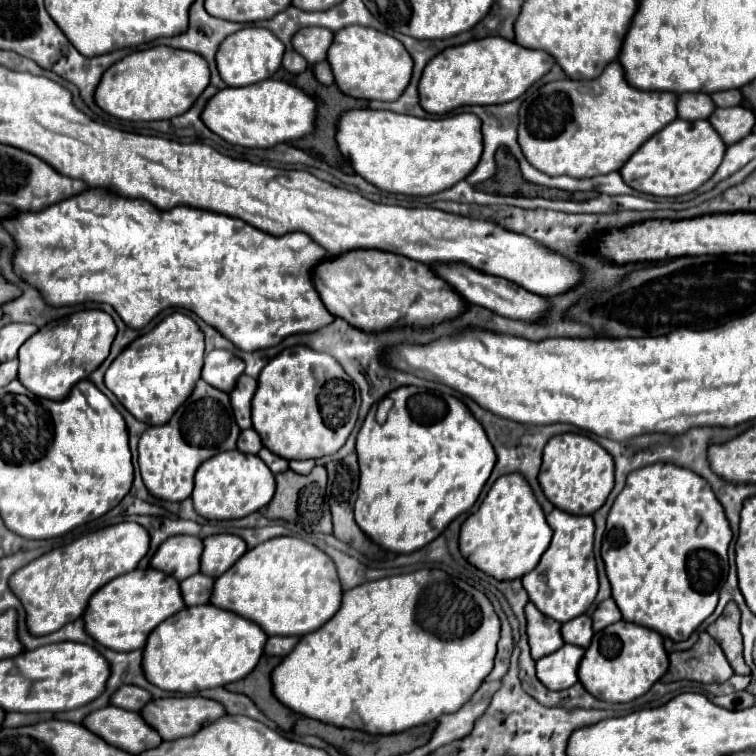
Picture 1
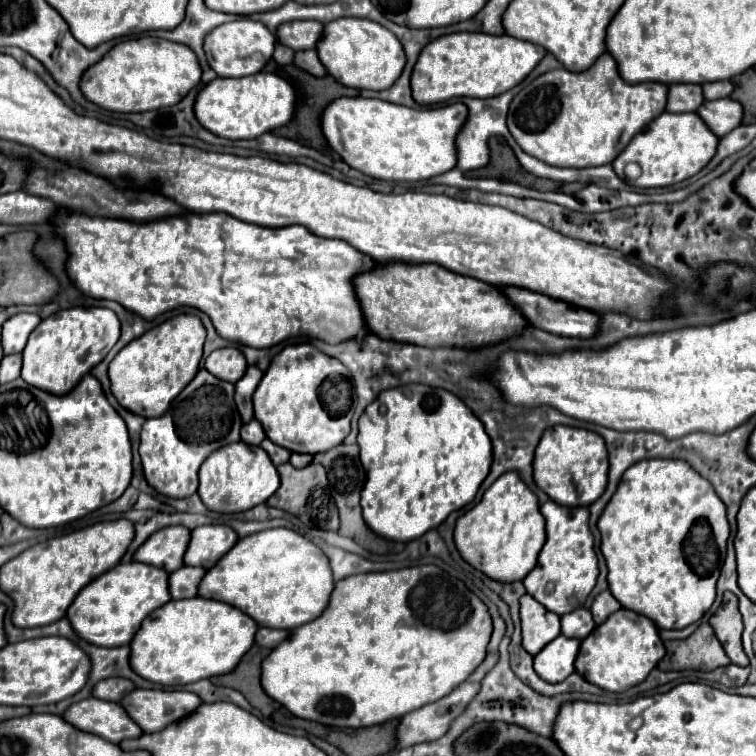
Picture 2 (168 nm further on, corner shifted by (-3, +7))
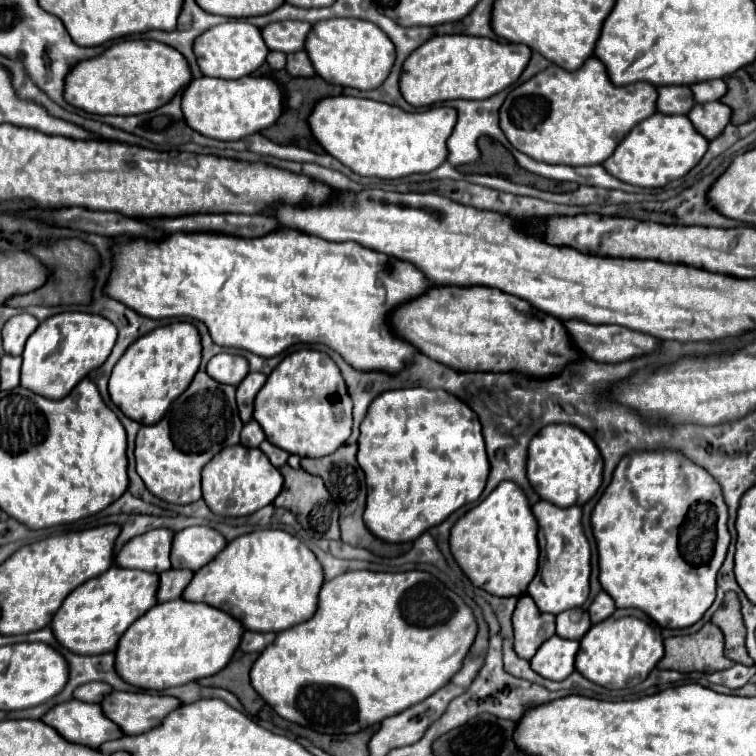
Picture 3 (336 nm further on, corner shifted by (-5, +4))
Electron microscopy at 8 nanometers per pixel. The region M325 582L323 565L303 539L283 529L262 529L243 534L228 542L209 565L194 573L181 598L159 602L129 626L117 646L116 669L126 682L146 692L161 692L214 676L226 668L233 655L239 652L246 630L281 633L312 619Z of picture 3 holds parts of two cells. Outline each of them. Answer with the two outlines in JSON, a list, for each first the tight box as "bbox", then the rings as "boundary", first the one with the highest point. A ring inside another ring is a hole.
[{"bbox":[182,529,325,633],"boundary":[[[262,529],[243,534],[228,542],[209,565],[202,566],[194,573],[193,580],[184,590],[182,597],[188,602],[205,603],[223,610],[239,620],[246,630],[281,633],[314,617],[319,605],[319,594],[325,582],[323,565],[303,539],[298,539],[283,529]]]},{"bbox":[116,597,246,692],"boundary":[[[183,597],[159,602],[158,606],[153,606],[123,634],[116,650],[116,669],[126,682],[146,692],[161,692],[167,688],[183,686],[214,676],[226,668],[233,655],[239,652],[245,631],[246,628],[239,620],[209,604],[188,602]]]}]

